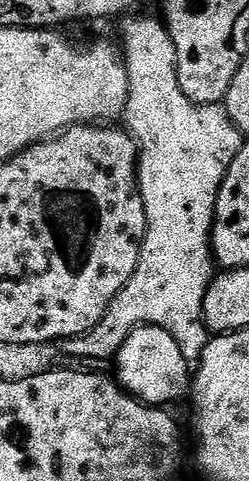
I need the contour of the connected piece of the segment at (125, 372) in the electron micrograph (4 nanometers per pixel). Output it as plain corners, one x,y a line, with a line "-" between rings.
139,326
131,332
130,337
116,357
118,373
116,379
132,396
138,397
144,404
151,406
170,406
186,392
190,376
186,373
188,361
180,354
180,346
163,328

